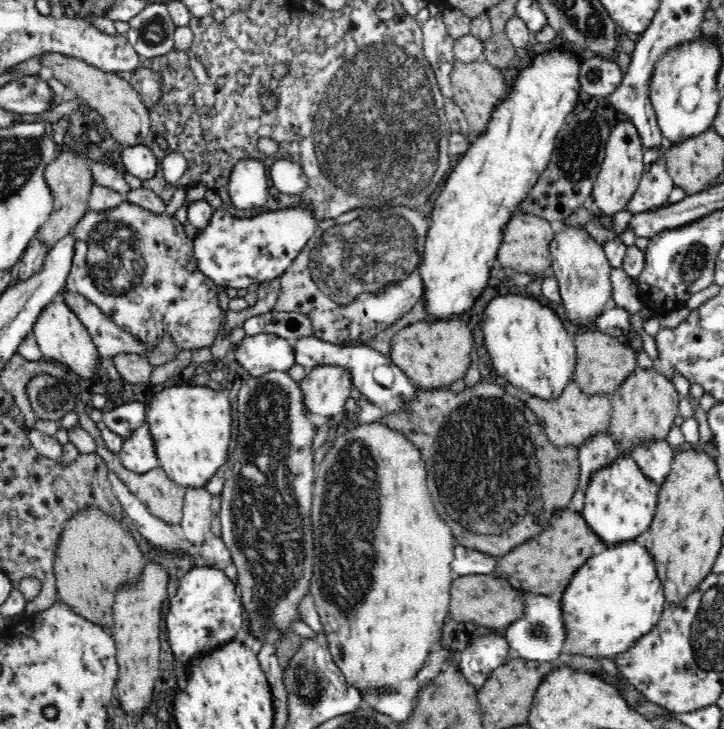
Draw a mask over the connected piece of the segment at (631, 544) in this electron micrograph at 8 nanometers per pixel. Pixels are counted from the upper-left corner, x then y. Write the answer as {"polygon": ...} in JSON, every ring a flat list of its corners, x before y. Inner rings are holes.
{"polygon":[[631,538,615,543,604,543,598,554,593,554,576,574,562,596,562,609,566,621,566,642,568,653,605,655,612,658,615,654,635,644,635,640,644,636,660,618,662,609,667,604,664,584,658,577,658,567,639,538]]}

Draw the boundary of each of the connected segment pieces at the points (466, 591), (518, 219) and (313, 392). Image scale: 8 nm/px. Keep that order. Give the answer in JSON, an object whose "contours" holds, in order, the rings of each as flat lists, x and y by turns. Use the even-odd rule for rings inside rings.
{"contours":[[[468,573,459,575,451,582,450,597,447,615,456,624,473,622,479,624,481,628,501,630,523,613,520,593,516,589,512,589,504,576]],[[514,211,502,230,502,238,496,260,505,269,518,273,543,273,546,277,551,273,550,252,548,245,552,240,552,226,548,220,530,211]],[[332,363,311,366,299,385,306,409,317,420,340,418,353,387,350,369]]]}

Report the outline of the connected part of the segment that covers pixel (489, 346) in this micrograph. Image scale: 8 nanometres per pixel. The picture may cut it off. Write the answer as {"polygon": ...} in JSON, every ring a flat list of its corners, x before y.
{"polygon":[[505,294,484,307,480,330,493,368,516,388,544,399,561,393,573,378,576,349,571,328,561,312,530,294]]}

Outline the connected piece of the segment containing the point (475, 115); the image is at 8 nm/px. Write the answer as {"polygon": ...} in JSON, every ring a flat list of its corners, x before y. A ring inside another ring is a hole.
{"polygon":[[454,59,452,68,449,74,452,94,450,98,463,111,464,117,470,125,470,130,476,134,480,134,485,129,492,110,496,108,498,101,507,93,508,85,506,85,501,70,493,67,488,61,480,59,464,62,459,59]]}

